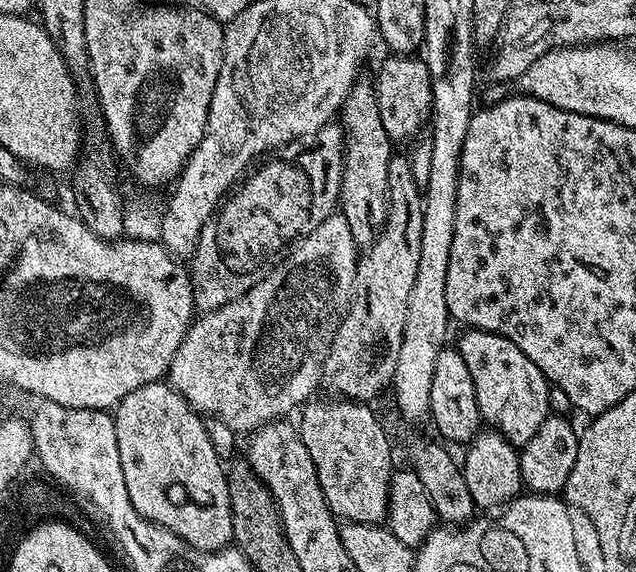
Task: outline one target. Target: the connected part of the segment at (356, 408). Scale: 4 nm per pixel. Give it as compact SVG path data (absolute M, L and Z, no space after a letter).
M333 398L330 404L313 403L306 403L300 409L299 431L303 446L307 446L311 454L311 462L315 462L315 474L319 478L323 498L327 498L327 506L338 521L384 525L389 514L389 484L395 471L393 448L389 445L384 426L377 421L376 414L369 409L372 407L365 402Z

